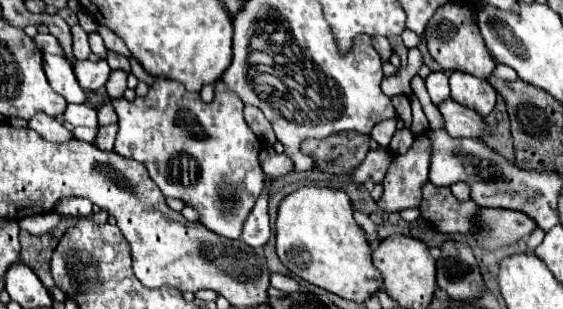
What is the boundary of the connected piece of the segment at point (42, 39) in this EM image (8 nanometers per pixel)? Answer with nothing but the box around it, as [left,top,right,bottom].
[35,34,65,56]

